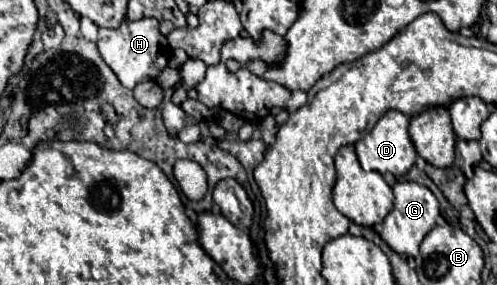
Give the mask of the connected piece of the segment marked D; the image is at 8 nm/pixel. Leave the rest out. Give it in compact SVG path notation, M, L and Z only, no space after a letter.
M394 109L388 111L388 113L384 113L384 115L378 119L378 123L374 125L374 129L372 129L368 135L364 135L364 137L354 145L362 169L364 169L364 171L378 171L378 173L382 173L382 175L384 175L384 173L392 173L392 175L396 175L396 177L406 175L406 173L410 171L410 167L414 165L416 157L418 157L416 147L414 147L414 143L412 143L410 135L408 135L408 125L410 125L410 121L408 121L408 117L406 117L404 113L394 111Z

